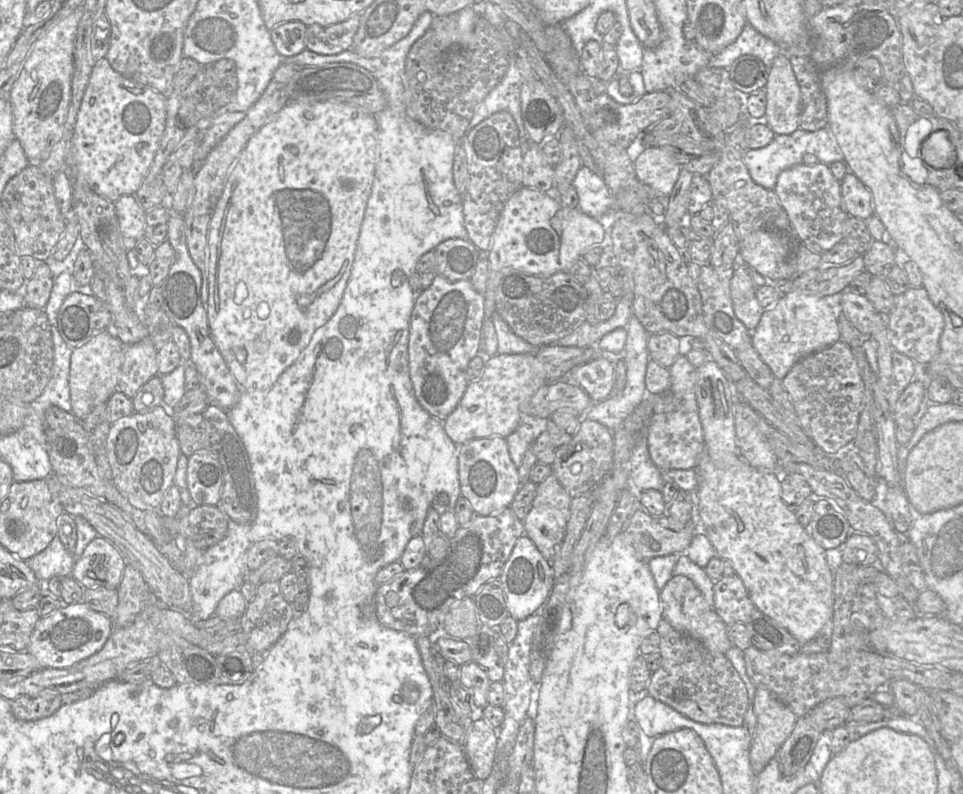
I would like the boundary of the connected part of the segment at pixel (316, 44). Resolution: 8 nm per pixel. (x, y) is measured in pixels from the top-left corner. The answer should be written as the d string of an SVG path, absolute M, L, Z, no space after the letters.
M361 14L327 27L311 25L306 30L306 49L317 54L334 55L352 48Z

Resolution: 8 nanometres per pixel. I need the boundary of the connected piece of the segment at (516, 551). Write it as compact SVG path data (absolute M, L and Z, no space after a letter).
M523 534L516 541L499 579L509 615L521 621L534 613L539 613L546 603L554 586L554 571L551 563L542 556L531 539Z

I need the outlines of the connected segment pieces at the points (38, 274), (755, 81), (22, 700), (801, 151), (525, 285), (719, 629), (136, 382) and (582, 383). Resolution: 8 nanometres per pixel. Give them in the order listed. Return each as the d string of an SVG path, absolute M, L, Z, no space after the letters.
M39 261L33 277L27 280L22 293L25 306L44 309L49 299L54 277L46 261Z
M753 55L740 56L727 70L736 93L741 97L766 86L769 69Z
M45 692L39 696L20 696L10 702L16 719L35 721L55 713L62 705L62 695L58 692Z
M828 127L817 131L805 131L798 128L791 134L775 135L765 147L748 149L742 153L742 161L749 171L753 181L768 190L774 190L778 175L788 168L803 163L806 153L815 155L818 162L831 165L844 160L843 154Z
M504 268L495 293L495 307L496 312L517 336L531 345L542 347L568 336L586 321L587 297L584 285L568 272L539 277Z
M673 576L660 591L663 619L674 629L699 640L706 649L713 653L724 654L732 643L727 635L726 624L721 620L714 608L709 606L700 590L687 577Z
M149 336L133 345L125 345L120 380L117 390L132 399L138 390L152 377L158 375L158 350Z
M601 355L586 363L574 367L558 381L575 383L581 387L594 403L608 398L614 387L614 358Z

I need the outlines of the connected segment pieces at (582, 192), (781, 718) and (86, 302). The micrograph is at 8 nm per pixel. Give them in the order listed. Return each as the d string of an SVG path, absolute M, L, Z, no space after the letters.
M585 166L577 171L572 185L578 194L578 209L590 217L602 219L613 205L613 195L603 178Z
M757 688L753 701L757 716L756 732L750 747L750 763L755 775L759 775L771 759L777 757L780 747L793 731L798 717L767 688Z
M80 291L70 293L60 307L58 330L72 349L86 344L112 322L107 302Z

